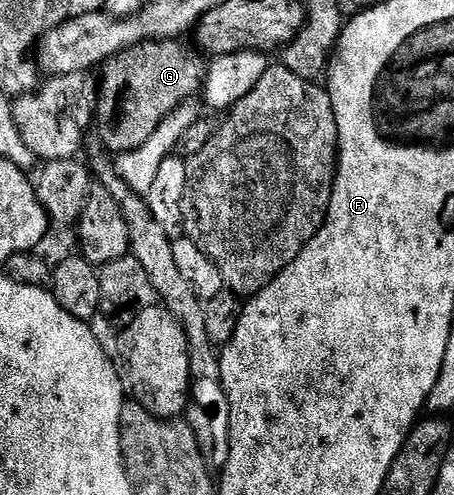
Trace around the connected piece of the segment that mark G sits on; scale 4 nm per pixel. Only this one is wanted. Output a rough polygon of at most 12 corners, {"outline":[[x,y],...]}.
{"outline":[[179,39],[103,62],[97,133],[133,151],[207,80]]}

